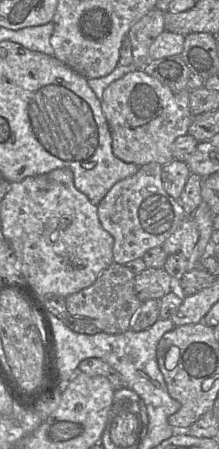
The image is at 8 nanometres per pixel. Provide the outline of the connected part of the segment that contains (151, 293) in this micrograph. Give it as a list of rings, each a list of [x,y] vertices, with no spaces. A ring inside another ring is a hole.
[[[146,268],[135,275],[134,290],[141,302],[157,299],[176,290],[175,280],[164,268]]]

